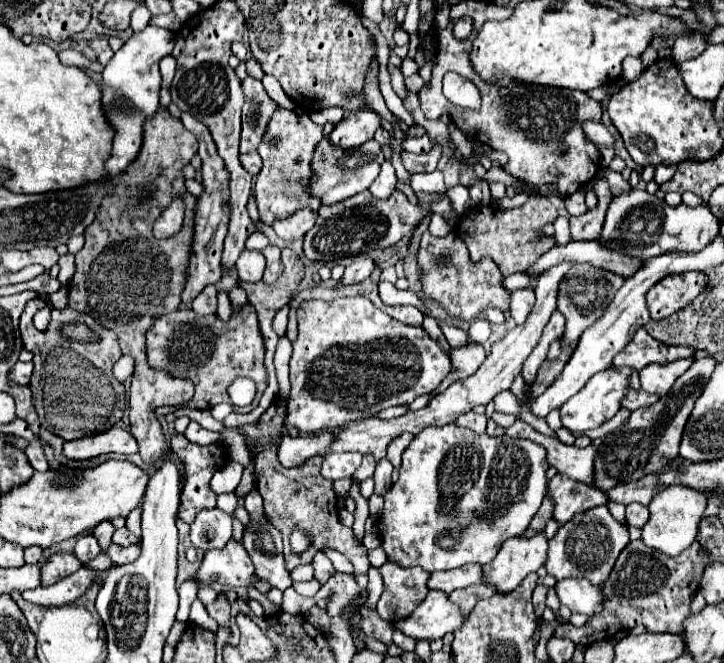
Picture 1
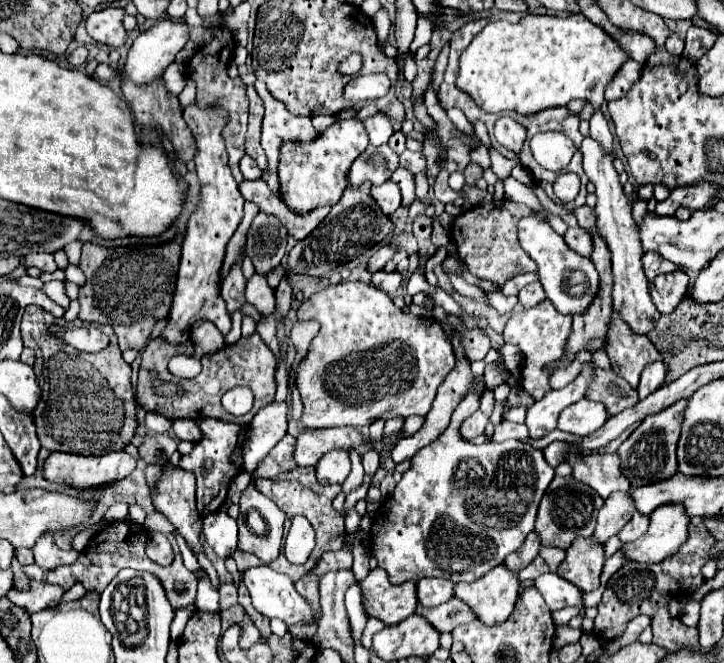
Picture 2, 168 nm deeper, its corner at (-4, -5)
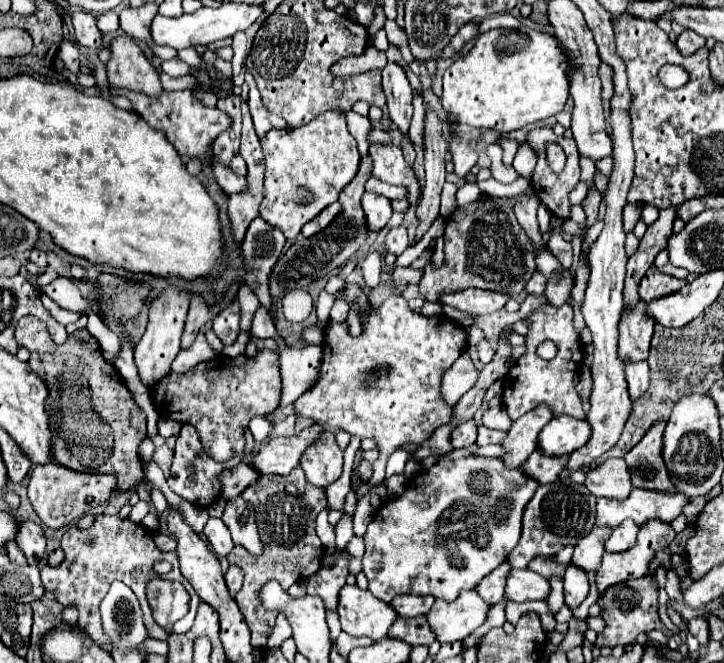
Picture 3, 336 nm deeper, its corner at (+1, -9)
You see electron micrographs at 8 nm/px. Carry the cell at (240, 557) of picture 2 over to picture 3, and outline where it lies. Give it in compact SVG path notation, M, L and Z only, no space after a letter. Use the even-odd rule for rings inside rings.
M296 467L288 477L262 475L254 485L244 489L242 497L250 501L256 509L260 535L264 541L264 553L260 557L252 557L246 551L232 551L226 559L230 565L238 565L244 571L244 585L236 595L236 603L250 627L252 645L266 647L276 613L264 609L256 593L264 581L278 579L280 585L288 589L292 583L310 577L322 567L324 547L316 535L316 517L322 509L328 507L328 499L324 489L308 485L302 467Z

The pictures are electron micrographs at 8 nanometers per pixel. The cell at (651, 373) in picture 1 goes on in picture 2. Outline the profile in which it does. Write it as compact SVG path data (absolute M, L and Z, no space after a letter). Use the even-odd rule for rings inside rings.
M657 361L657 363L649 363L649 365L643 369L643 373L641 373L641 381L639 381L639 387L637 387L639 399L645 399L649 393L657 391L657 389L663 385L665 373L667 373L665 363L661 363L661 361Z

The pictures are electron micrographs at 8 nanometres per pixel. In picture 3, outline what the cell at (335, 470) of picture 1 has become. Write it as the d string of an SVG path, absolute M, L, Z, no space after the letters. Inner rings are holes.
M332 431L324 435L324 441L316 441L312 449L306 449L300 459L300 467L306 473L306 481L314 487L332 485L342 473L342 451L336 445Z

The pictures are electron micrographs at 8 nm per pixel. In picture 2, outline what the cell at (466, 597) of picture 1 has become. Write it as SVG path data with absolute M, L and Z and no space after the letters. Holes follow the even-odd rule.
M451 599L433 609L425 609L423 605L417 605L415 613L421 613L421 617L425 617L429 625L433 625L439 633L451 633L457 625L475 621L473 613L459 599Z

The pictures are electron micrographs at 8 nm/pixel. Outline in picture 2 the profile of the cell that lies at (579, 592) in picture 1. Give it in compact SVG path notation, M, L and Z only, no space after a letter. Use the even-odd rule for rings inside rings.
M557 573L539 575L533 585L543 595L543 599L545 599L545 603L549 605L551 611L557 611L557 609L563 609L563 607L583 609L583 603L581 603L583 593L575 585L571 585L569 581L561 579Z

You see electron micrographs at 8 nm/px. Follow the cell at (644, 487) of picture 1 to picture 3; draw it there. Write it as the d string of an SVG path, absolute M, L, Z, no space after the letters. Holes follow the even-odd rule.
M596 525L574 549L572 563L580 565L586 571L600 569L600 561L604 555L604 543L612 535L612 527L608 525Z

